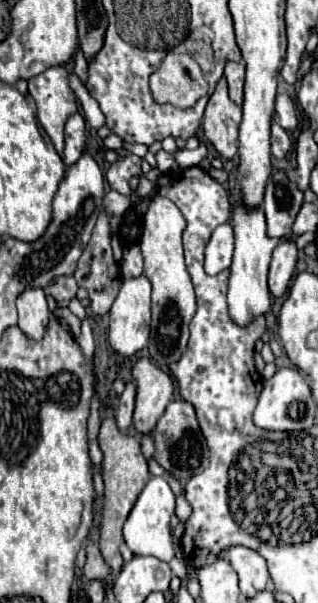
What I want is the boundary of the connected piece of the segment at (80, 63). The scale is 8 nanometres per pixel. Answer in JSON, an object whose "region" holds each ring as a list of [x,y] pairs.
{"region":[[[77,51],[77,53],[75,53],[75,75],[83,81],[83,85],[85,85],[85,83],[87,83],[87,79],[89,79],[87,61],[85,61],[85,57],[83,57],[83,53],[81,53],[81,51]]]}

